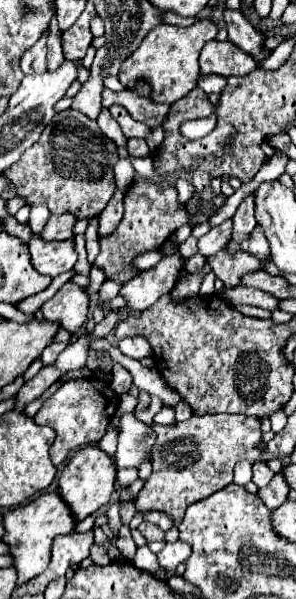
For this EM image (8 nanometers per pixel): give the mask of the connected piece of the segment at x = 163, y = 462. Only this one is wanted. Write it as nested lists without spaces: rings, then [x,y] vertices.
[[[192,416],[186,422],[178,422],[174,428],[150,424],[156,434],[156,444],[150,452],[152,474],[136,498],[138,510],[160,510],[174,518],[174,524],[182,520],[184,510],[214,492],[232,484],[232,468],[238,460],[256,462],[262,450],[260,420],[254,416]]]

